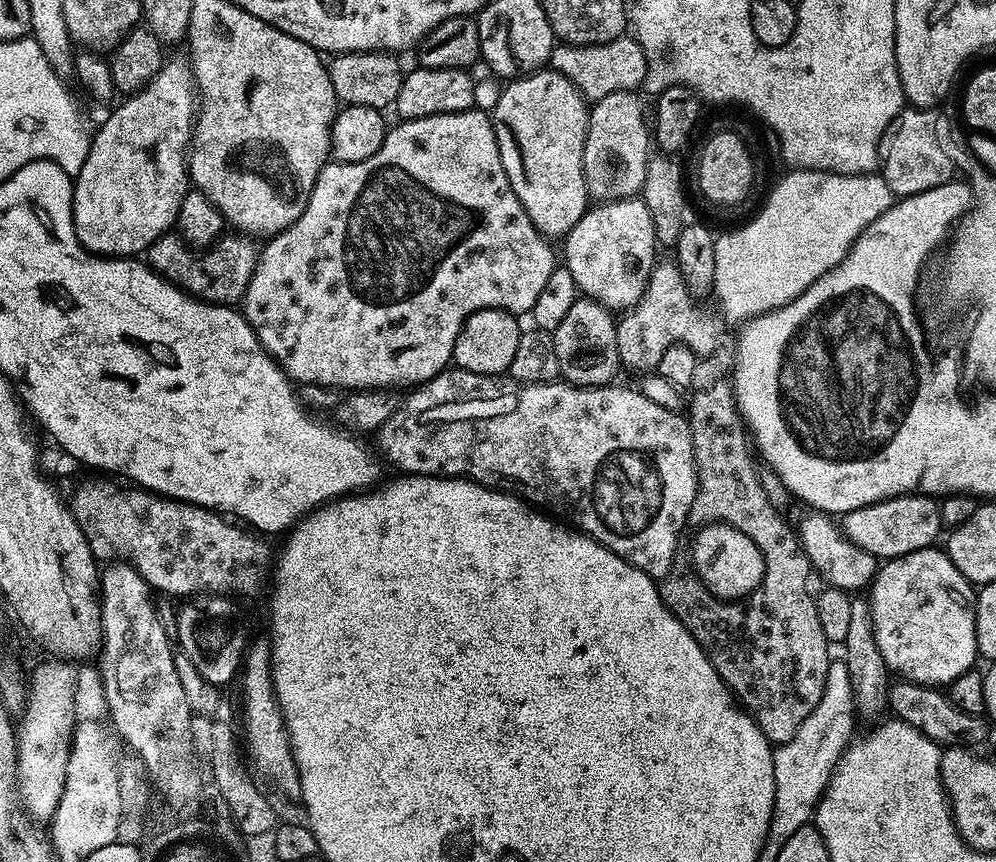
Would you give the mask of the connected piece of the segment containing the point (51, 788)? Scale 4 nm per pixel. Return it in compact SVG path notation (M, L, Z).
M44 658L33 672L26 684L27 696L25 710L16 724L16 787L19 789L20 803L24 812L33 821L51 821L58 810L62 790L66 782L66 762L72 749L72 731L76 729L76 672L71 663L60 658Z

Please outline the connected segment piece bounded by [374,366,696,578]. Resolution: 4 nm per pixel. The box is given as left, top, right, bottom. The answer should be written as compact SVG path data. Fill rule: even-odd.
M449 366L434 378L427 380L425 384L413 387L407 393L409 396L397 403L394 414L390 414L390 418L386 418L386 422L376 431L374 440L380 447L381 454L394 467L400 468L396 470L401 473L414 476L454 476L474 480L478 484L507 486L515 495L533 505L543 506L549 513L560 518L567 518L581 533L591 536L600 544L605 544L611 552L618 554L623 560L630 561L635 568L642 570L647 576L659 578L673 571L676 543L680 540L680 531L686 528L688 511L691 510L691 503L696 497L696 463L692 457L692 425L680 412L671 412L666 410L666 406L658 406L650 402L650 398L646 398L644 393L635 387L632 387L633 389L616 387L577 388L575 384L567 382L518 384L515 380L505 378L503 375L483 376L474 374L470 370Z

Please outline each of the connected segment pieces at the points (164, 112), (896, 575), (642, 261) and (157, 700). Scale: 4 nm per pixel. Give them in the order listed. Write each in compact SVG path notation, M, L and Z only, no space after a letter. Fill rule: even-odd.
M165 63L160 72L140 92L135 92L133 95L121 99L116 106L117 108L105 118L104 125L97 130L96 136L94 132L91 137L88 153L86 154L86 162L82 162L82 170L74 178L72 186L72 217L74 218L74 230L78 234L78 242L87 252L94 252L101 258L136 258L141 254L147 253L150 245L175 225L178 218L178 210L182 206L182 198L186 198L186 194L190 191L186 153L189 151L192 142L192 130L194 127L194 81L191 71L185 65L183 68L180 64Z
M936 546L923 548L914 550L914 554L883 561L876 569L866 596L872 615L874 642L878 642L878 650L889 673L896 675L897 672L900 675L897 677L905 681L929 686L953 684L962 674L973 671L975 664L972 663L978 660L974 634L974 586L962 575L958 566L950 562L947 551L940 549L939 552L938 549Z
M640 198L610 200L589 207L578 226L563 237L562 244L562 260L570 274L574 274L577 289L609 310L633 308L658 263L654 218L650 218L650 210Z
M112 562L105 568L108 569L105 572L103 569L98 576L100 617L104 631L98 661L108 716L117 734L136 751L135 755L148 759L157 773L164 776L168 771L181 767L183 773L188 775L193 767L190 763L192 756L187 754L188 738L184 730L187 708L174 666L174 644L169 629L168 632L164 629L156 613L152 588L131 563Z

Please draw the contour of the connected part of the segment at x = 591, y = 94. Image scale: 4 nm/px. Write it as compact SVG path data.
M628 34L614 38L614 42L598 46L578 46L560 42L553 47L550 68L569 80L585 101L595 102L606 98L606 94L636 92L646 78L646 54L642 54L640 43Z

